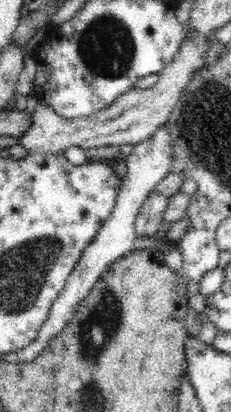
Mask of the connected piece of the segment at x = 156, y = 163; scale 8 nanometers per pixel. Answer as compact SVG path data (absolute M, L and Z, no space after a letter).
M162 125L149 140L136 144L131 153L124 157L124 161L127 163L127 173L124 175L122 187L118 191L112 215L102 225L98 235L94 237L94 241L82 251L82 255L78 259L74 271L70 273L64 289L62 289L60 295L56 297L56 301L51 305L49 317L40 328L36 339L33 339L26 347L17 352L18 361L22 363L34 361L38 354L42 353L42 349L46 349L46 345L71 321L71 318L76 314L76 307L78 307L82 299L86 299L86 295L90 293L90 289L94 287L98 277L106 269L110 269L110 266L114 265L118 258L126 257L126 253L132 253L136 249L136 216L144 200L150 195L150 191L153 191L154 187L167 174L170 175L172 148L169 129Z

